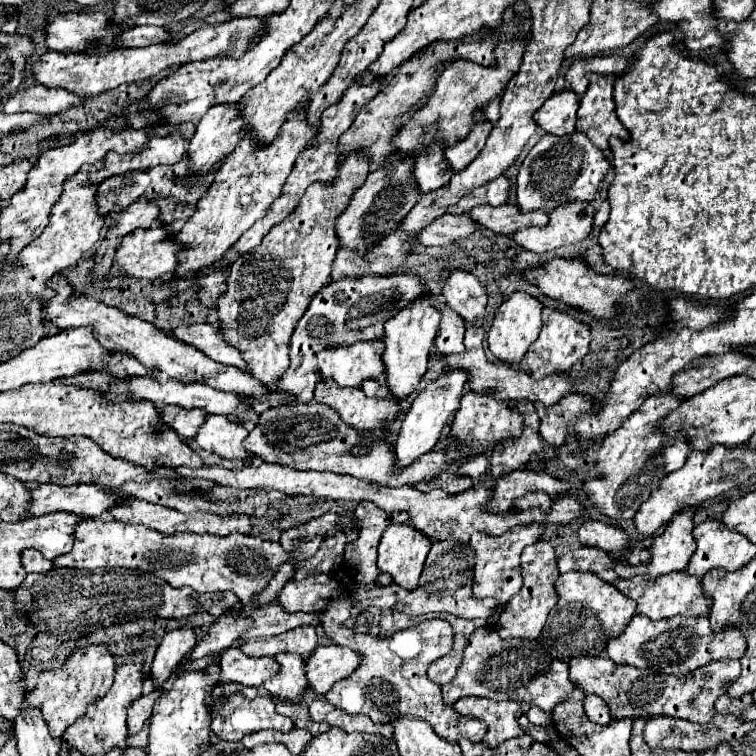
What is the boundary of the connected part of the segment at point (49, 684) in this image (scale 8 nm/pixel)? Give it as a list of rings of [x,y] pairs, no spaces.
[[[91,644],[87,648],[77,648],[69,654],[69,658],[65,658],[61,668],[39,674],[39,682],[31,692],[27,692],[25,704],[43,712],[43,718],[53,736],[63,736],[65,728],[73,724],[73,720],[83,716],[87,712],[87,706],[109,690],[109,686],[113,684],[113,676],[115,656],[109,652],[107,644]]]

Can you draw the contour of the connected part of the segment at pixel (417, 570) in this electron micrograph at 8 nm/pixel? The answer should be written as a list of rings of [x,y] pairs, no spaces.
[[[391,524],[387,526],[387,530],[381,536],[379,542],[379,570],[391,574],[391,578],[405,590],[409,588],[417,588],[419,584],[419,576],[425,564],[425,558],[431,550],[431,540],[417,528],[409,526],[409,524]]]

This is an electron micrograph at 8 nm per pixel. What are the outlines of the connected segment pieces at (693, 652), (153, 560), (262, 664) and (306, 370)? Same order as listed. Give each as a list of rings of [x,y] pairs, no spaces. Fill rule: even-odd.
[[[635,614],[625,630],[607,640],[603,656],[611,658],[617,664],[629,664],[635,668],[651,668],[665,674],[685,676],[695,668],[715,662],[715,660],[729,660],[741,658],[745,652],[745,638],[735,632],[735,628],[725,628],[721,634],[713,634],[709,628],[707,616],[699,618],[673,618],[653,622],[647,616]]]
[[[87,518],[75,528],[75,546],[77,552],[59,556],[57,560],[53,560],[53,564],[87,570],[95,570],[101,566],[137,568],[169,582],[173,588],[191,586],[195,592],[201,594],[231,590],[245,604],[249,604],[249,596],[253,596],[253,592],[261,592],[261,588],[265,588],[279,564],[287,558],[279,542],[267,542],[255,536],[241,536],[237,532],[229,536],[191,532],[161,534],[141,524],[121,524],[117,520],[105,522],[99,518]]]
[[[237,646],[225,650],[219,656],[219,682],[237,682],[243,686],[253,686],[253,688],[263,688],[265,680],[277,676],[279,664],[273,656],[261,656],[261,658],[251,658],[245,656]]]
[[[397,274],[387,278],[343,278],[337,282],[327,284],[313,296],[309,302],[303,318],[299,320],[291,342],[289,342],[289,368],[279,380],[279,390],[297,396],[301,402],[309,402],[313,398],[315,382],[319,376],[317,368],[317,354],[327,346],[351,346],[361,340],[377,340],[381,338],[383,324],[405,300],[413,300],[417,292],[425,292],[423,282],[413,274]],[[339,340],[339,342],[337,342]]]

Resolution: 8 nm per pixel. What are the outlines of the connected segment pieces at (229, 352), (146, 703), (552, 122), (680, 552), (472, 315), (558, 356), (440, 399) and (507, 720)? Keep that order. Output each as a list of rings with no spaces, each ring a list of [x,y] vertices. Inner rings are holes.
[[[187,324],[187,326],[179,326],[175,332],[171,332],[171,336],[195,346],[215,362],[233,364],[239,370],[247,370],[241,352],[225,340],[221,328],[215,328],[211,324]]]
[[[163,688],[153,690],[151,694],[139,696],[137,700],[133,700],[133,704],[129,706],[129,712],[127,712],[127,714],[129,714],[129,716],[127,716],[129,736],[131,736],[131,734],[137,734],[137,732],[143,728],[145,720],[151,716],[151,708],[153,708],[155,700],[161,696],[161,692],[163,692]]]
[[[573,90],[555,92],[537,110],[535,122],[549,134],[565,136],[575,130],[577,108],[579,108],[579,96]]]
[[[685,508],[683,512],[679,512],[679,514],[665,526],[663,534],[659,534],[659,536],[653,538],[653,544],[647,548],[649,554],[651,554],[651,560],[649,560],[649,562],[637,564],[637,566],[633,566],[633,564],[629,564],[629,562],[615,562],[615,564],[613,564],[613,570],[617,572],[617,576],[623,578],[623,580],[631,580],[631,578],[635,578],[635,576],[641,576],[641,578],[645,578],[645,580],[651,580],[651,578],[657,578],[657,576],[661,576],[661,574],[683,572],[683,570],[687,568],[693,552],[695,552],[695,540],[693,540],[693,534],[691,534],[691,530],[693,530],[693,520],[691,520],[691,518],[693,518],[693,508]]]
[[[453,270],[443,286],[447,306],[453,308],[467,324],[481,324],[487,308],[487,294],[481,282],[465,270]]]
[[[543,308],[543,330],[541,330],[539,338],[529,346],[529,352],[525,354],[531,376],[541,378],[541,376],[547,376],[549,372],[571,370],[571,366],[587,354],[589,336],[591,336],[589,324],[581,324],[579,320],[571,318],[565,312],[559,312],[555,308]]]
[[[467,370],[441,372],[433,382],[427,384],[427,388],[417,392],[411,408],[407,410],[407,414],[403,418],[403,426],[401,426],[399,438],[395,442],[395,456],[397,456],[399,466],[411,464],[413,460],[417,460],[421,454],[429,452],[437,444],[443,426],[449,422],[451,414],[459,408],[459,400],[463,396],[463,388],[467,384],[467,378],[469,378]]]
[[[465,696],[453,704],[459,714],[471,714],[473,718],[481,718],[487,722],[487,734],[483,742],[489,748],[497,748],[499,744],[517,738],[523,734],[515,714],[519,706],[515,702],[497,702],[491,698]]]

